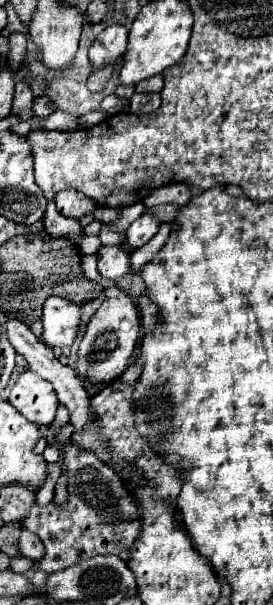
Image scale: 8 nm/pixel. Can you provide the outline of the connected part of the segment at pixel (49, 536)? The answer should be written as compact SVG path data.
M72 442L66 444L64 464L68 468L68 504L34 504L24 520L24 528L40 536L46 548L46 556L34 566L48 574L66 570L98 554L120 554L130 550L142 528L142 522L138 522L138 502L108 464L86 450L76 448Z

